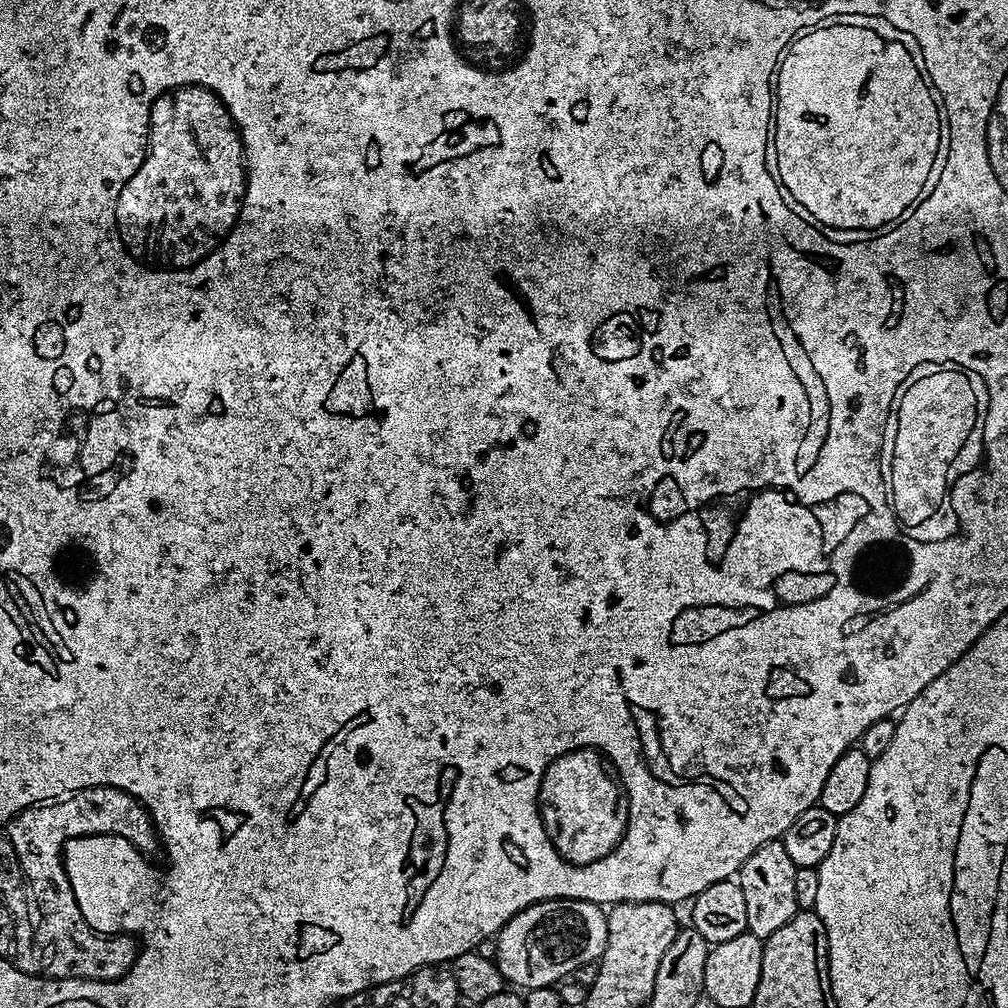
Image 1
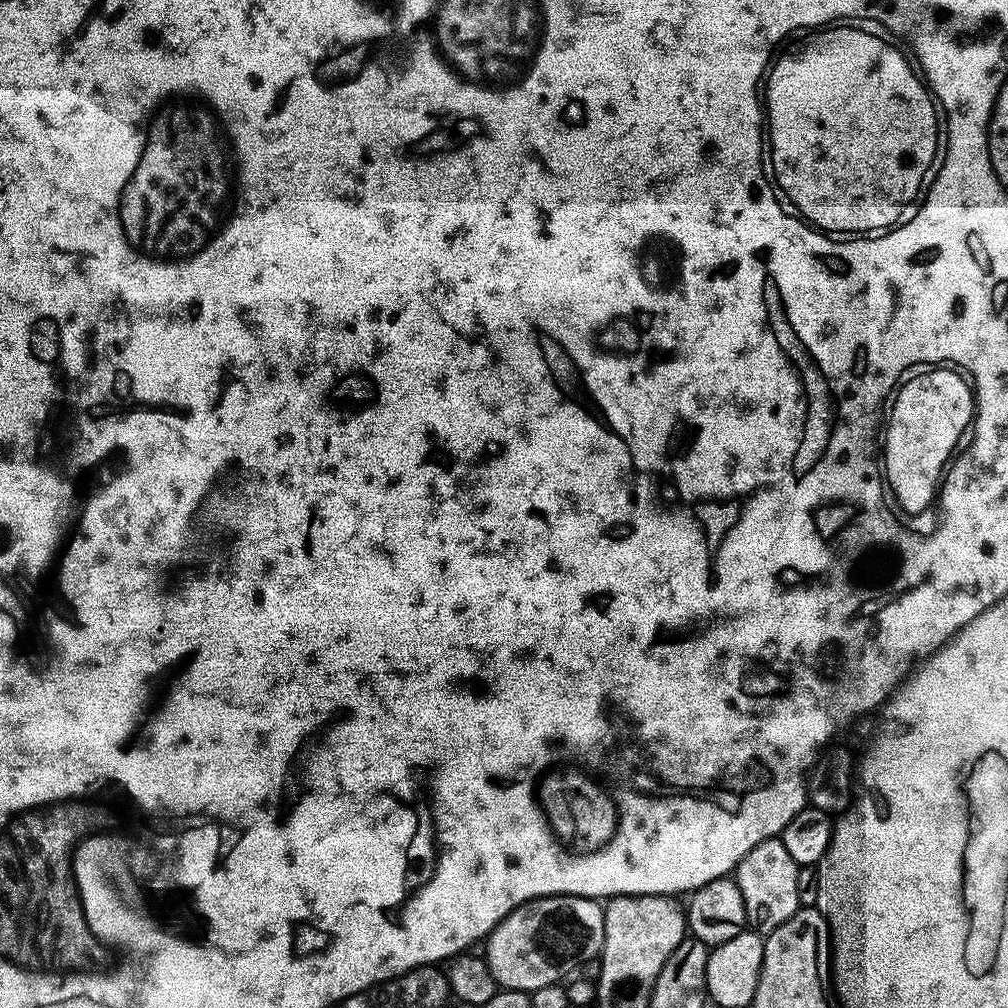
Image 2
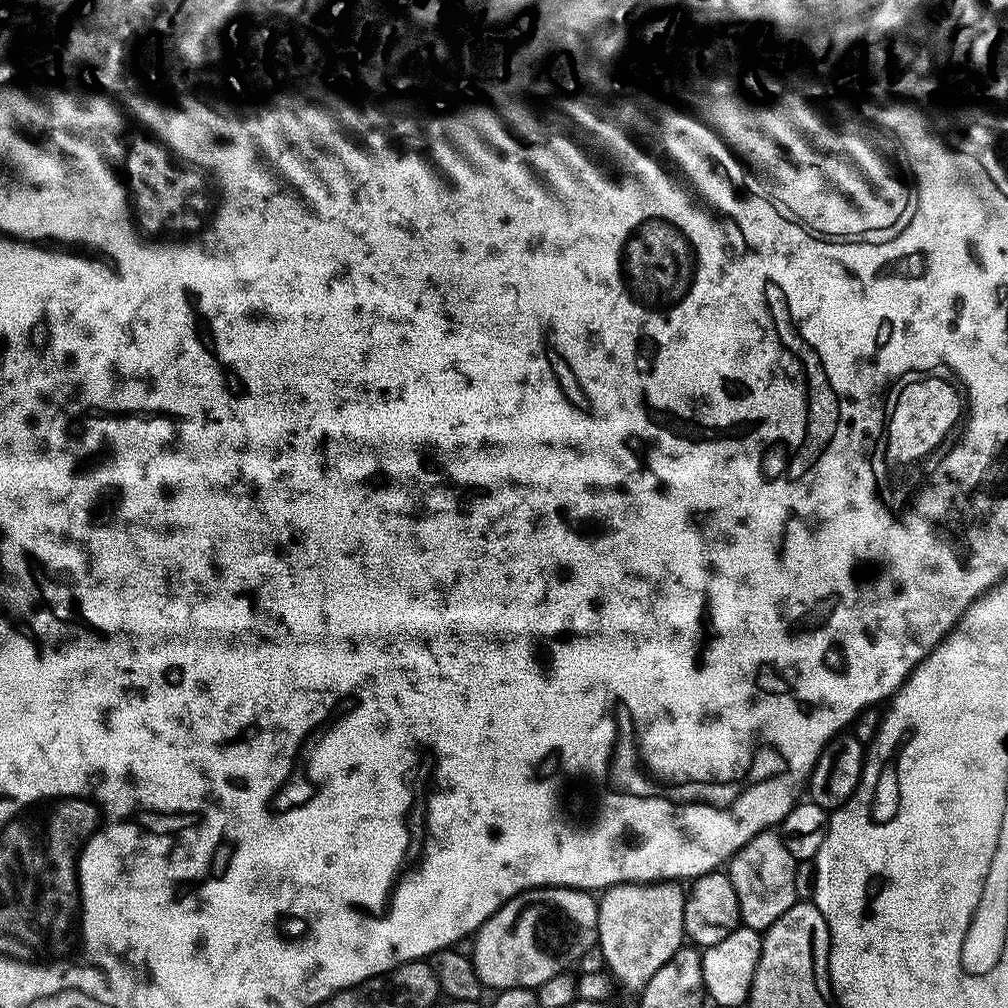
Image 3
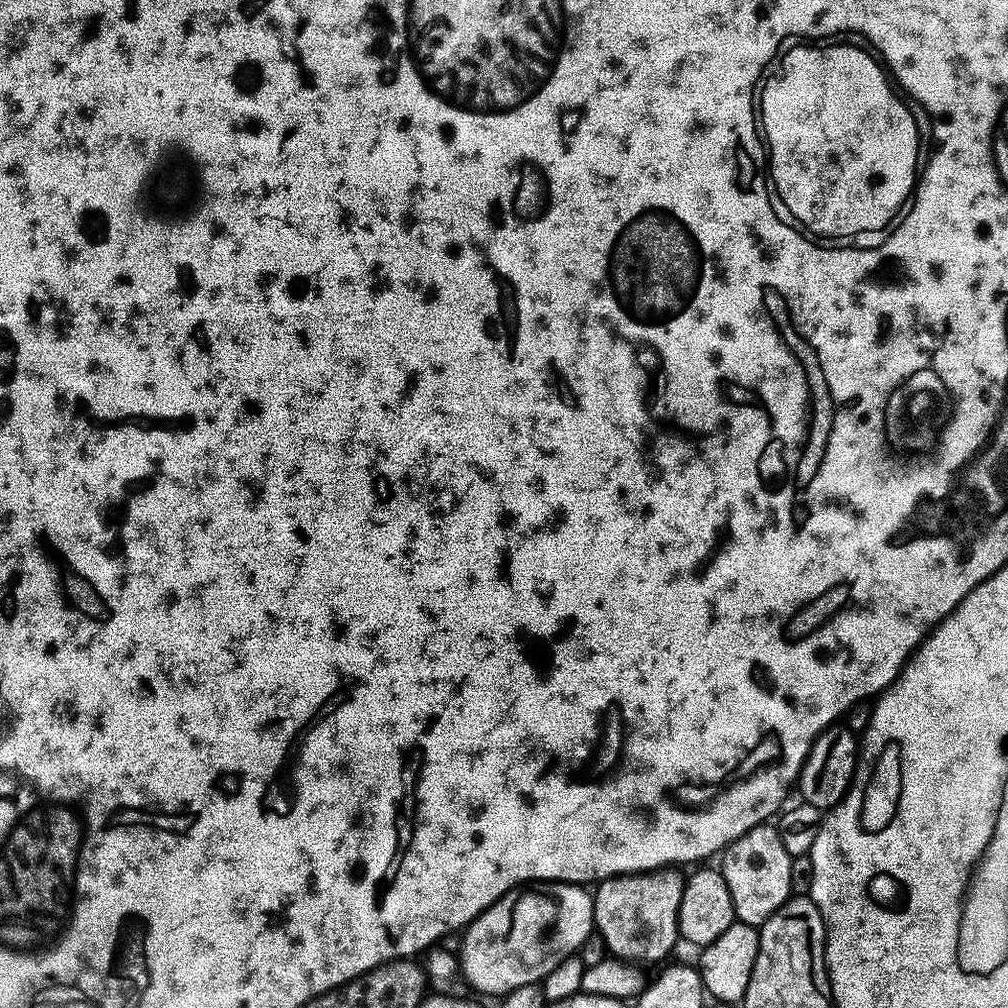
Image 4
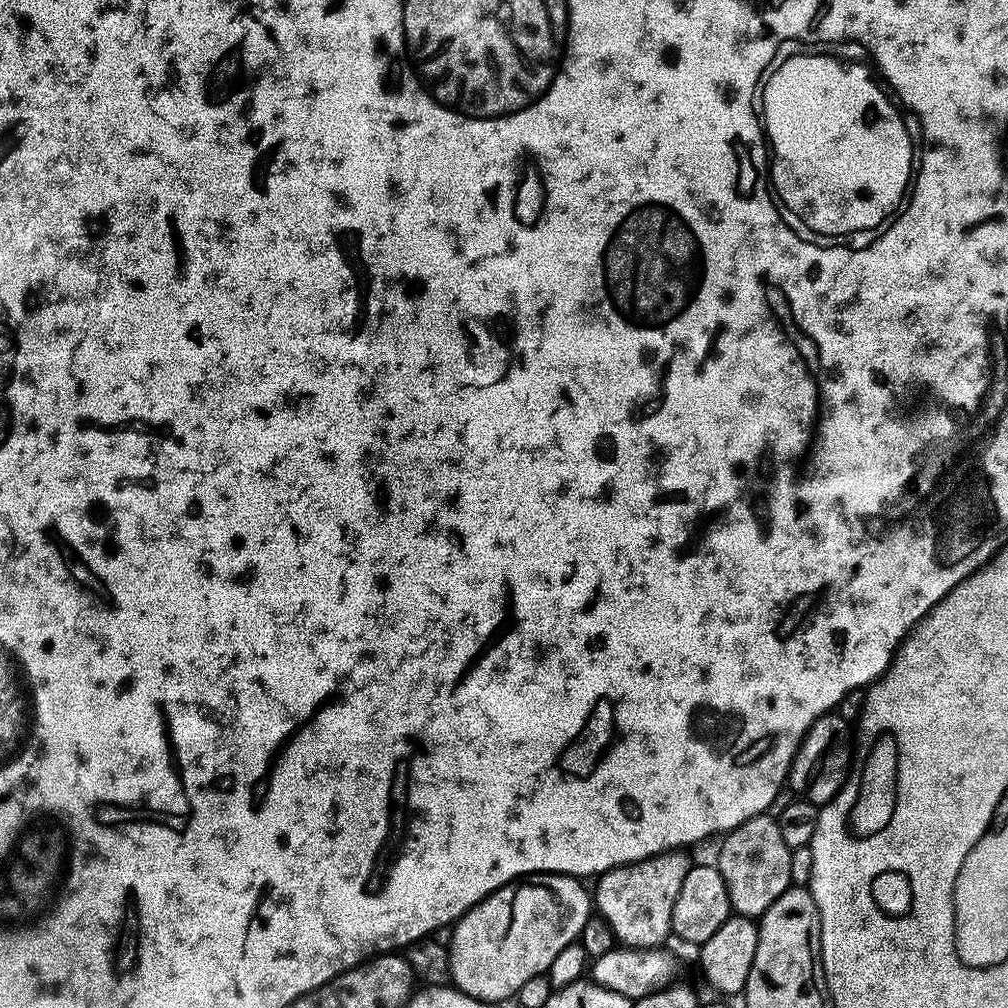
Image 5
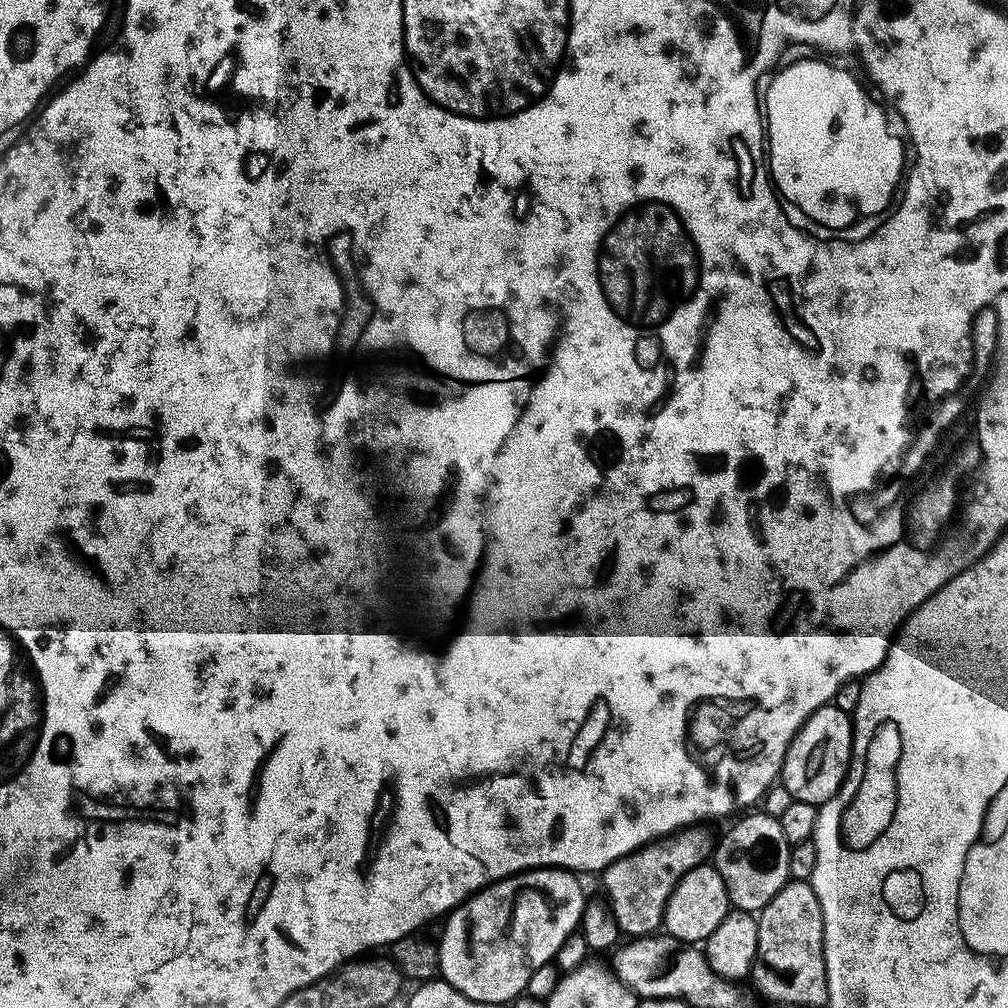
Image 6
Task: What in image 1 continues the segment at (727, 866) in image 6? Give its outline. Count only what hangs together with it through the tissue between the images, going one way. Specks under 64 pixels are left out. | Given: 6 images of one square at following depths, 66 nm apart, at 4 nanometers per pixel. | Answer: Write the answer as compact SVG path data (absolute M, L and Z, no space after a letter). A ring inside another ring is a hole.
M772 840L769 844L758 846L750 858L739 870L738 883L742 894L746 897L746 922L748 931L755 936L767 938L774 934L790 918L794 918L798 911L794 898L794 874L796 864L790 862L790 854L786 854L786 846L780 840Z

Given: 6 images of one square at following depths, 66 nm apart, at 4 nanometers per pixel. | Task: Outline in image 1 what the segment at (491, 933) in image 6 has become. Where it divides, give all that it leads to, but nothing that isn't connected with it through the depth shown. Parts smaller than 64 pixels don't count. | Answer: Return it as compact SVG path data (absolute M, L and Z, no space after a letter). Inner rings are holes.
M539 900L507 920L495 937L495 944L496 965L509 985L520 990L547 988L563 976L571 977L578 967L599 961L608 945L608 917L601 905L589 900Z

